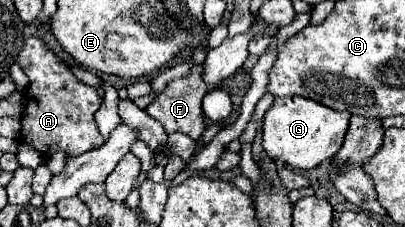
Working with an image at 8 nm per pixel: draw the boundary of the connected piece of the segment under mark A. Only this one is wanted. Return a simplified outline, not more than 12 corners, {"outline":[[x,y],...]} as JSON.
{"outline":[[33,38],[21,140],[45,156],[101,146],[103,98]]}

